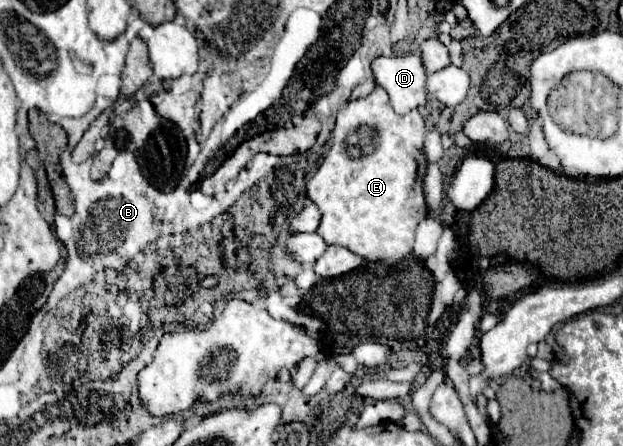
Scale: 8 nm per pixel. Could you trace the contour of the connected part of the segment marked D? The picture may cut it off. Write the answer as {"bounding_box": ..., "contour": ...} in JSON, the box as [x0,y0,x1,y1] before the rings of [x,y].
{"bounding_box":[371,53,425,115],"contour":[[[419,53],[405,57],[377,57],[371,63],[375,83],[383,87],[397,115],[425,105],[425,67]]]}

